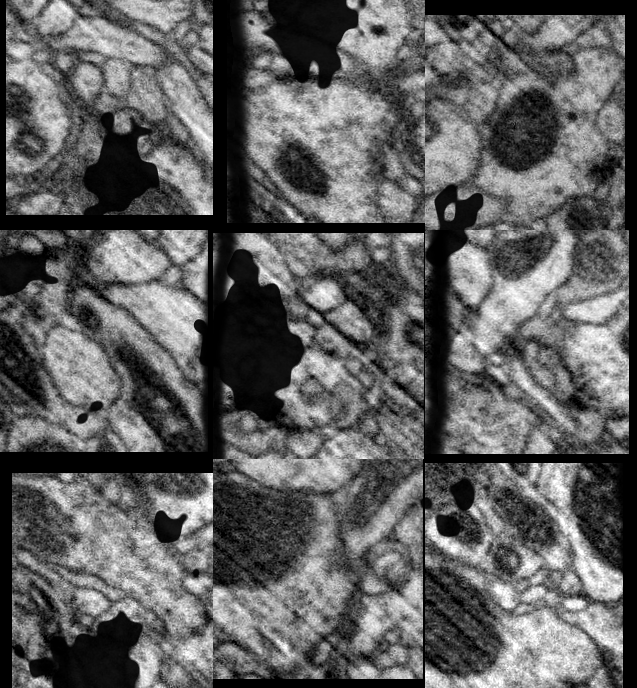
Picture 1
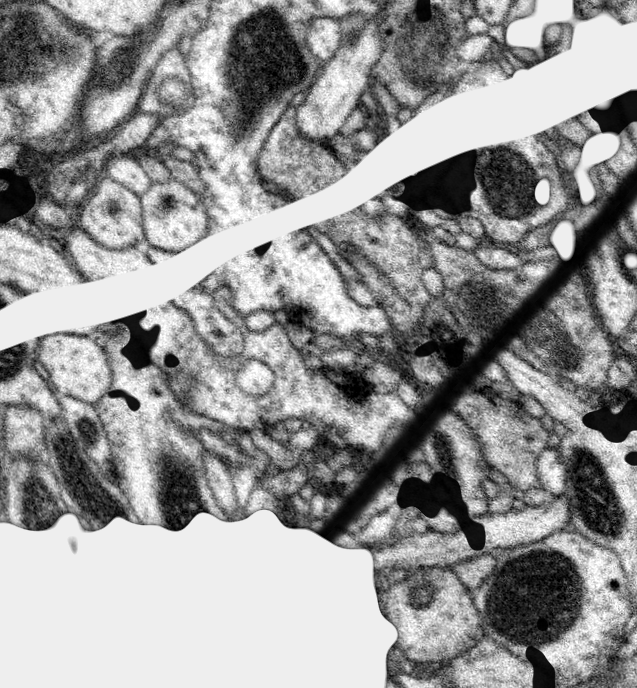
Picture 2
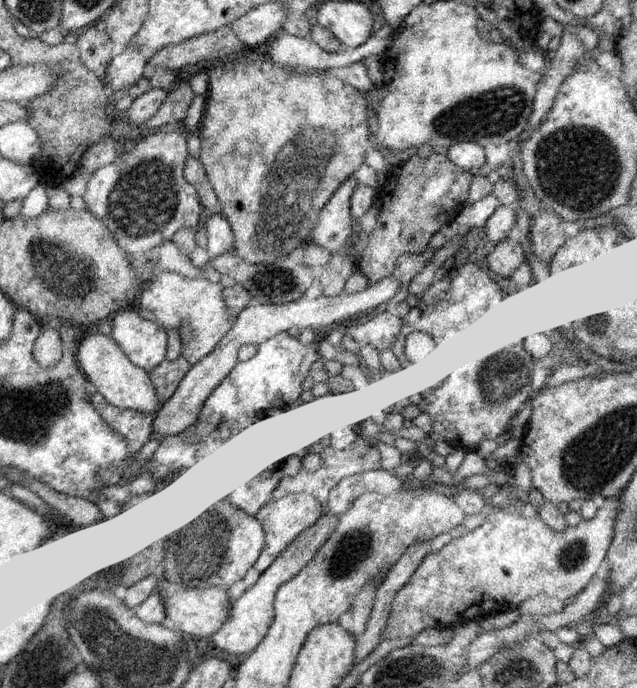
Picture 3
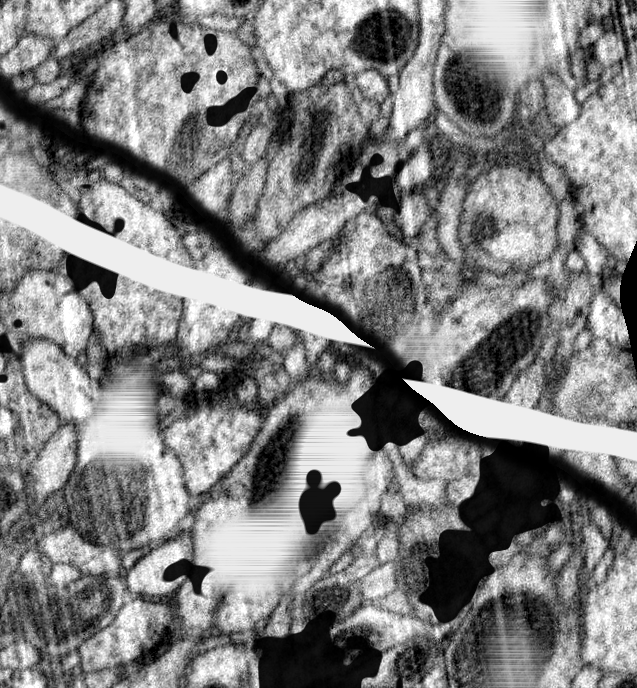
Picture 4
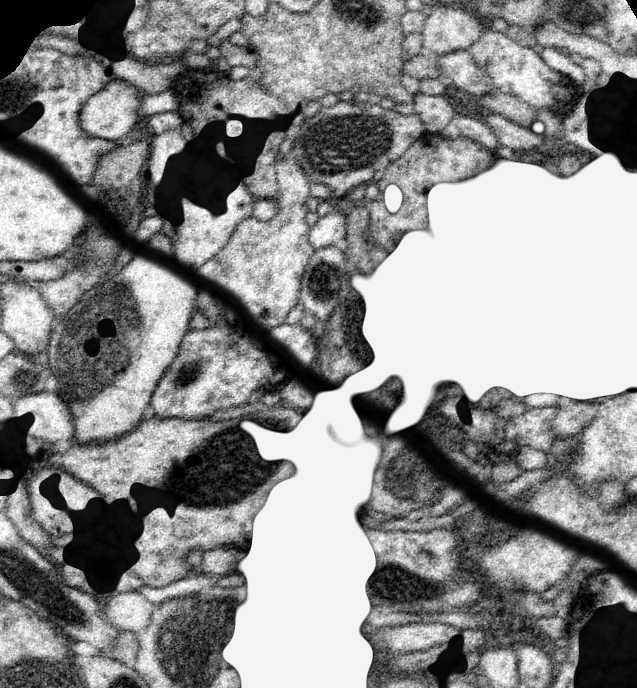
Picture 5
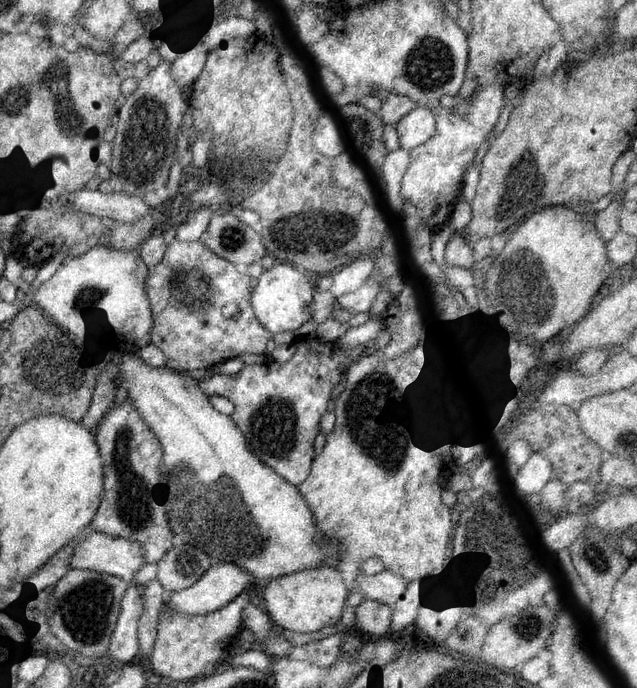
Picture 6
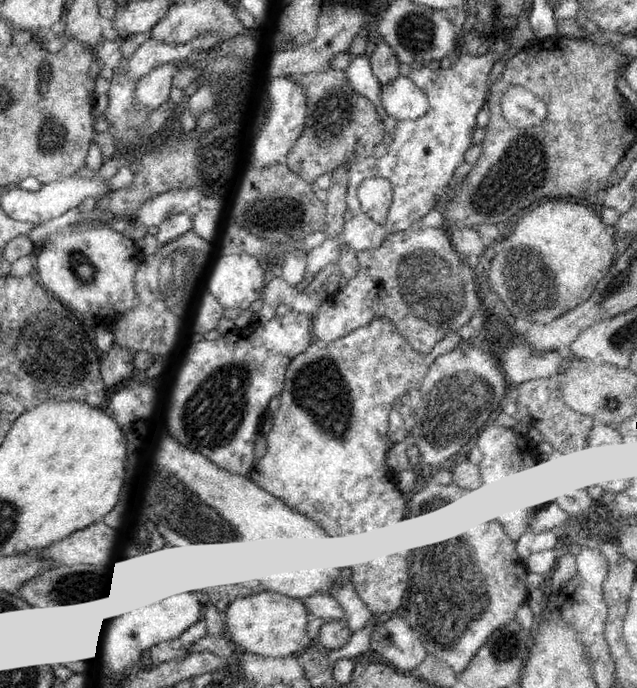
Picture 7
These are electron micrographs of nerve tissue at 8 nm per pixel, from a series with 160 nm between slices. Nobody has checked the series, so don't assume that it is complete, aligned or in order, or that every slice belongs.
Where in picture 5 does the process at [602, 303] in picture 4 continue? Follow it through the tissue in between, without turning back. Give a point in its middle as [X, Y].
[499, 667]

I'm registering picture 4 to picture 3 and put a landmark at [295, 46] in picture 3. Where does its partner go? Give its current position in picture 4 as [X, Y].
[191, 7]

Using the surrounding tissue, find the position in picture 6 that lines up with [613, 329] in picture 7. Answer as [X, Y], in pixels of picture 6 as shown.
[607, 345]

